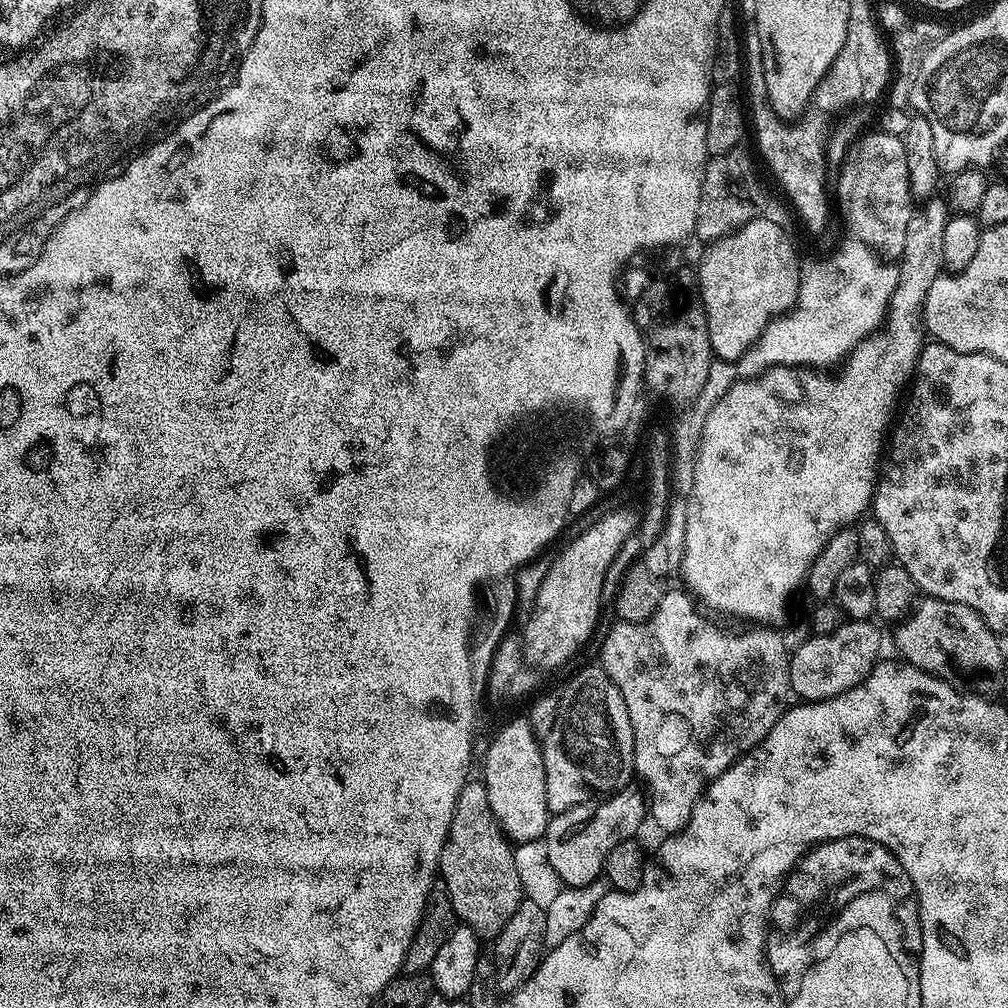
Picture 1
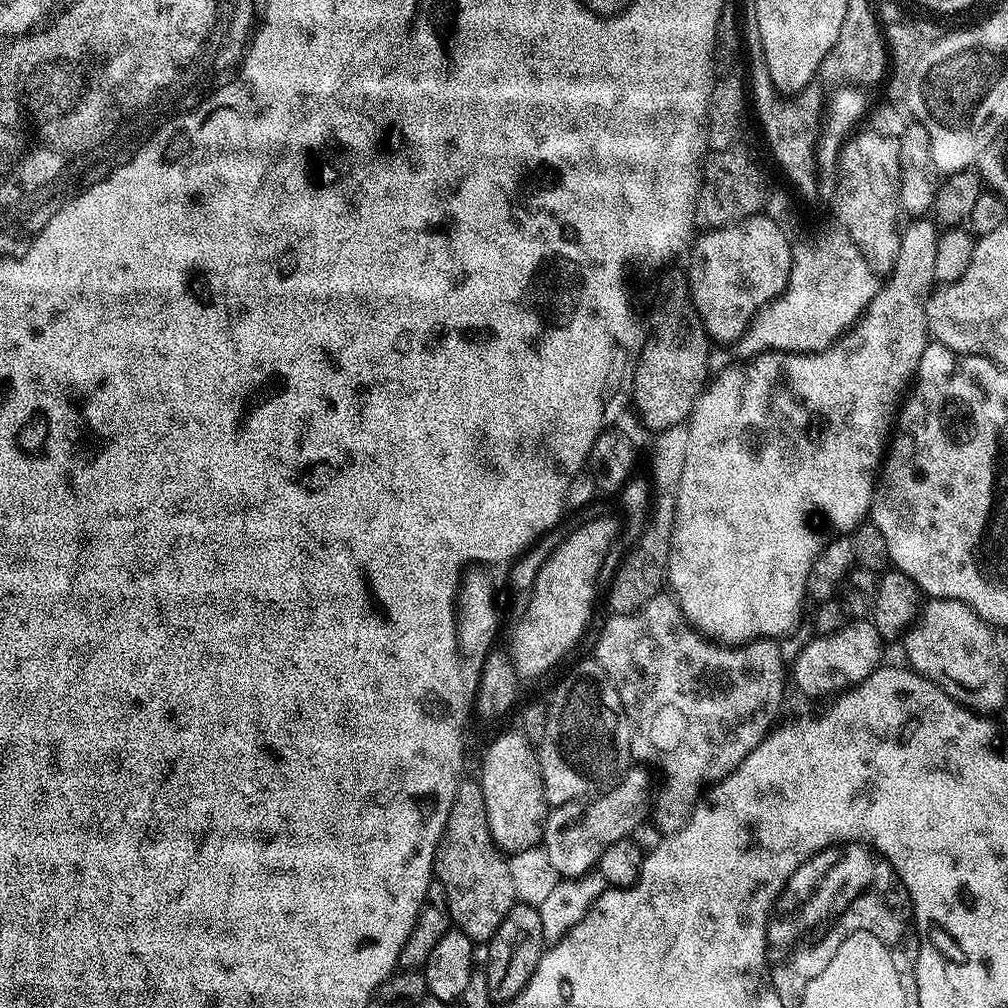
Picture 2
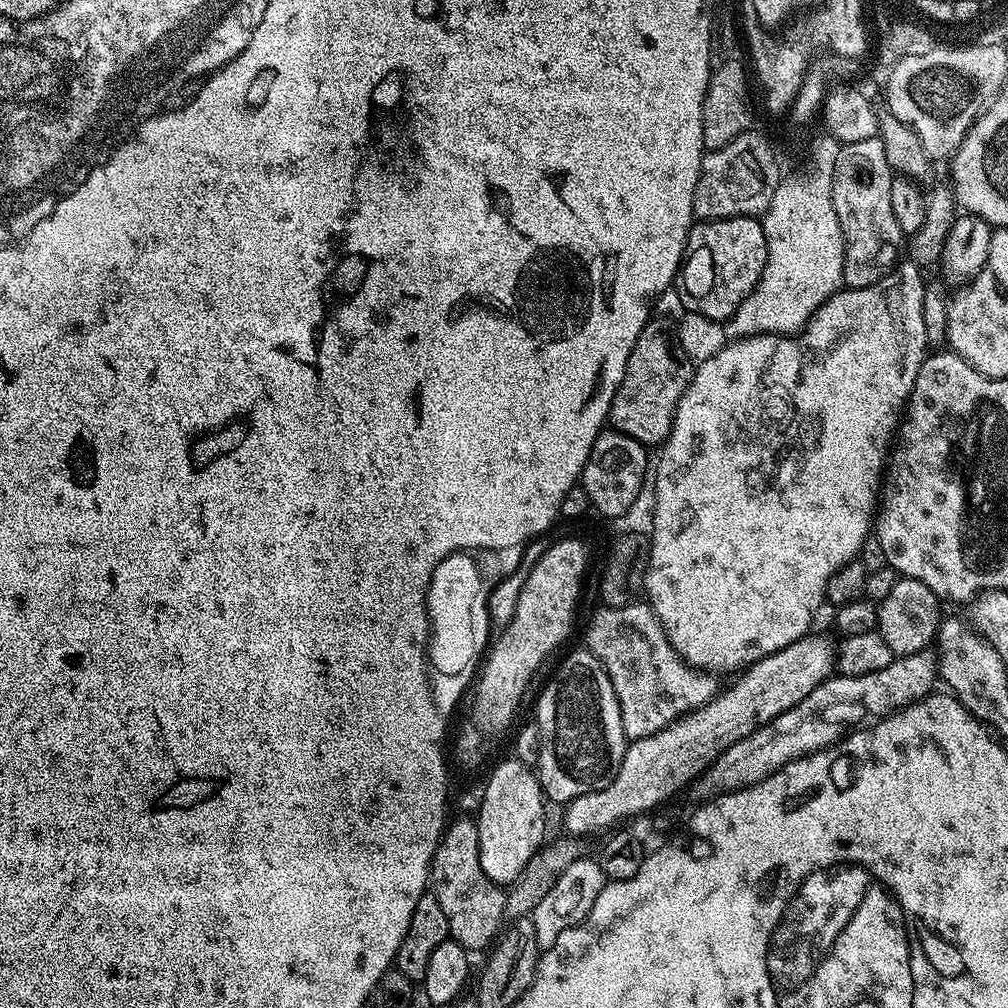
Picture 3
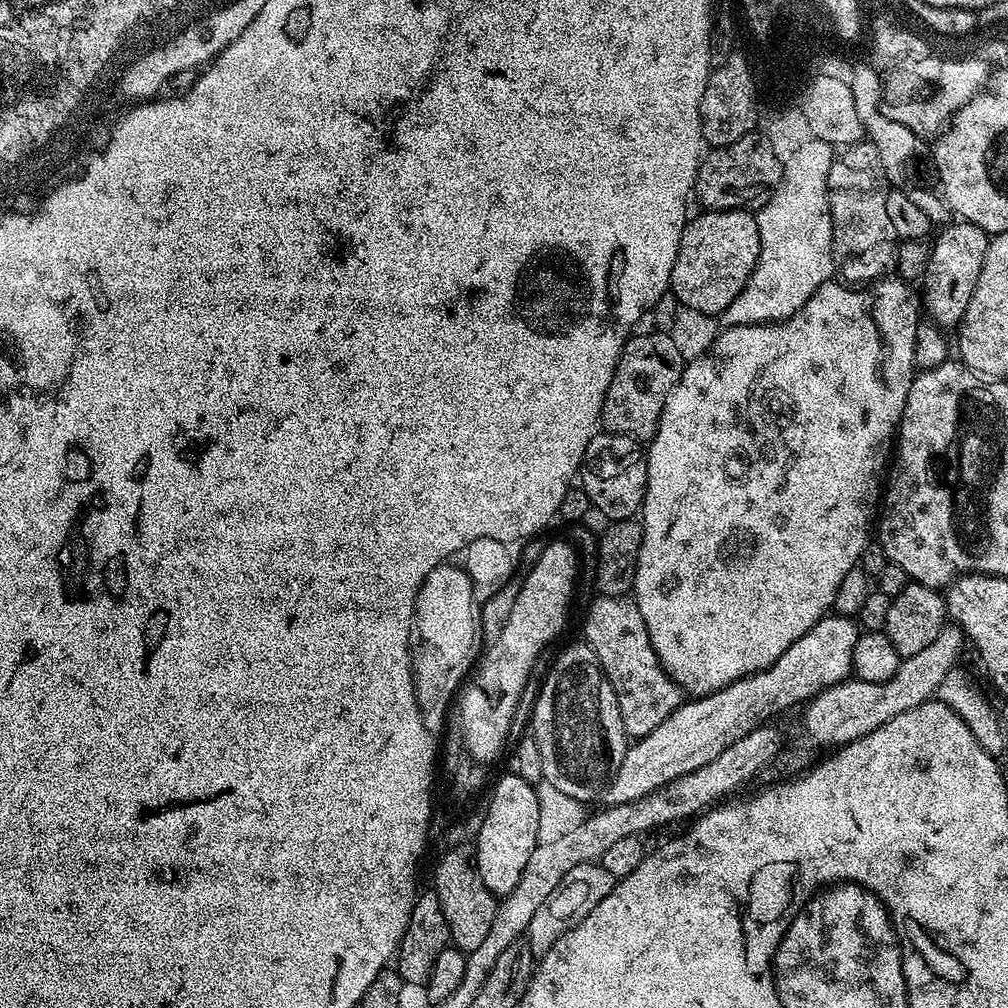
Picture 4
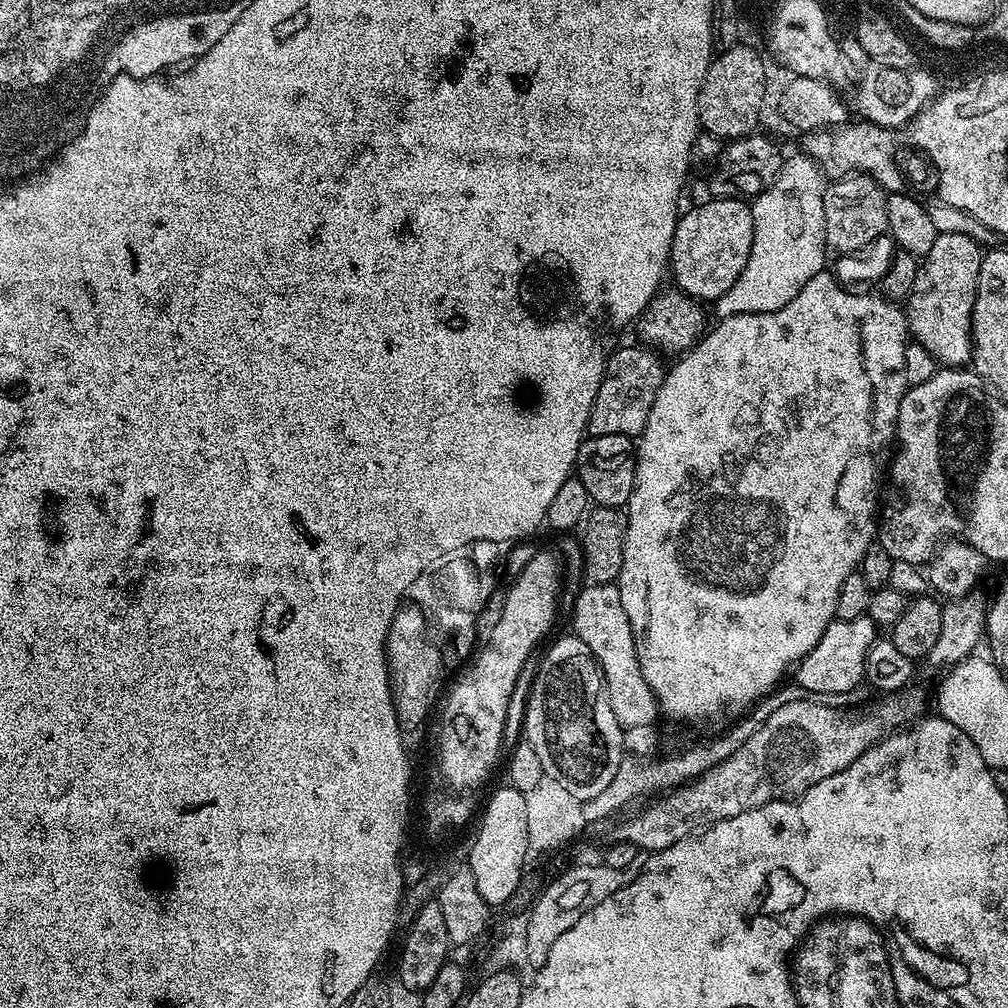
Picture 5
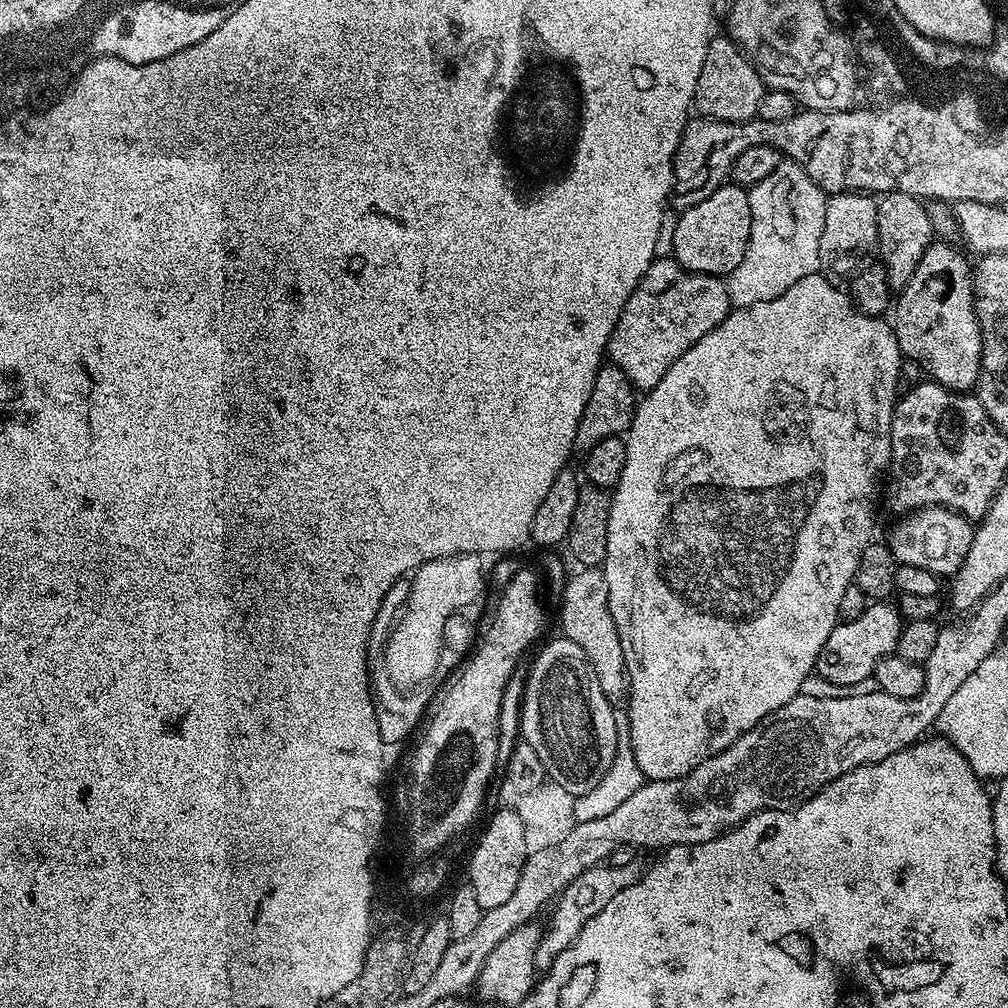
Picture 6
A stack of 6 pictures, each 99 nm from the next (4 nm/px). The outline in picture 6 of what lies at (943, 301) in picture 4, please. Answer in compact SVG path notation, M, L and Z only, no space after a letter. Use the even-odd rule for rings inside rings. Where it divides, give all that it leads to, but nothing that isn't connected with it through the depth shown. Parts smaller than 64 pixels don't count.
M933 242L929 244L926 254L922 258L922 262L918 262L918 266L914 270L914 274L906 282L906 286L899 289L898 299L894 304L894 312L896 308L896 320L894 319L894 331L896 333L896 341L900 347L901 353L905 357L908 356L912 360L917 360L922 367L928 371L927 375L935 380L937 384L946 386L952 392L961 392L968 394L979 385L980 382L980 363L982 362L982 334L980 333L980 323L976 317L976 296L972 293L972 273L974 271L973 265L968 264L968 260L955 248L955 243L952 242Z

